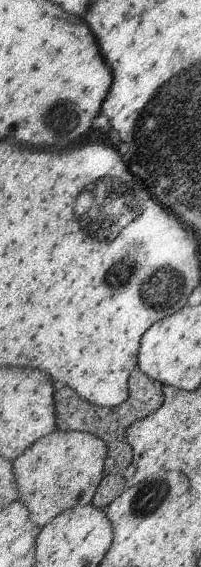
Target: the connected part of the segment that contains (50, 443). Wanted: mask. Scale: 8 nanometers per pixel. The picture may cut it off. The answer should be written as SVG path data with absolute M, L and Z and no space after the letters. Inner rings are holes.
M59 431L39 441L16 460L21 501L31 509L41 529L67 510L94 502L105 479L106 458L108 444L103 438L86 431Z

